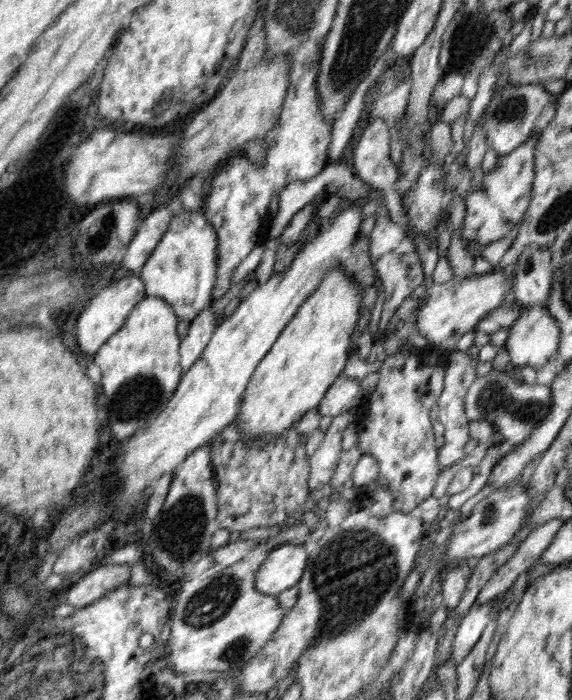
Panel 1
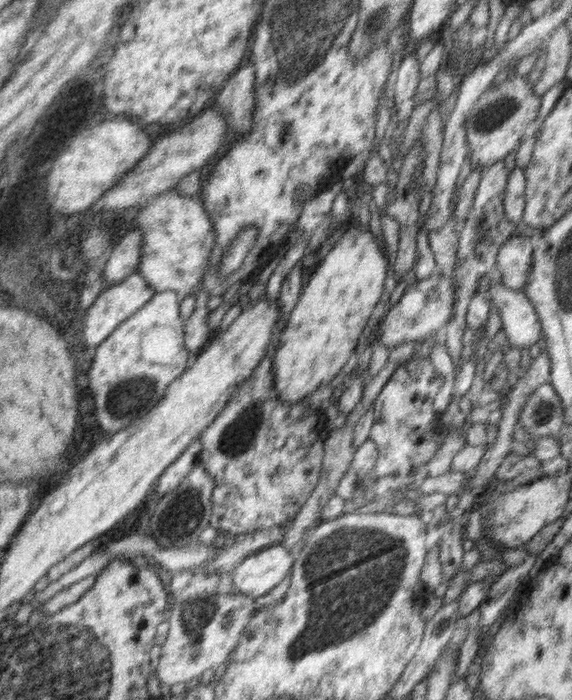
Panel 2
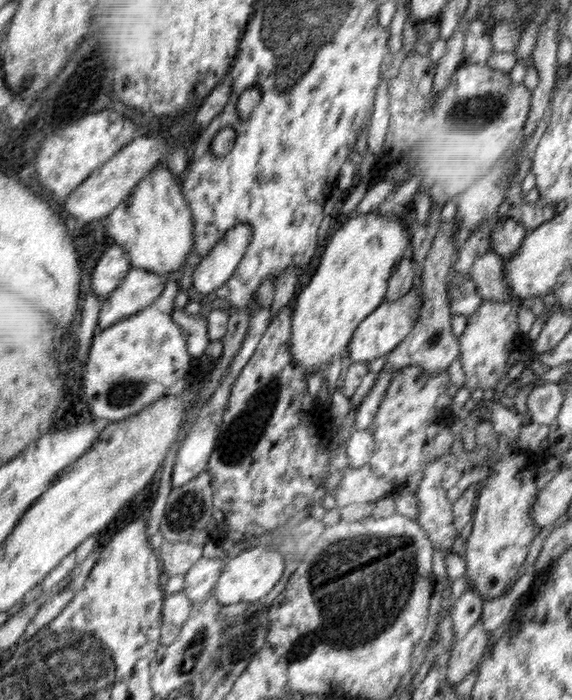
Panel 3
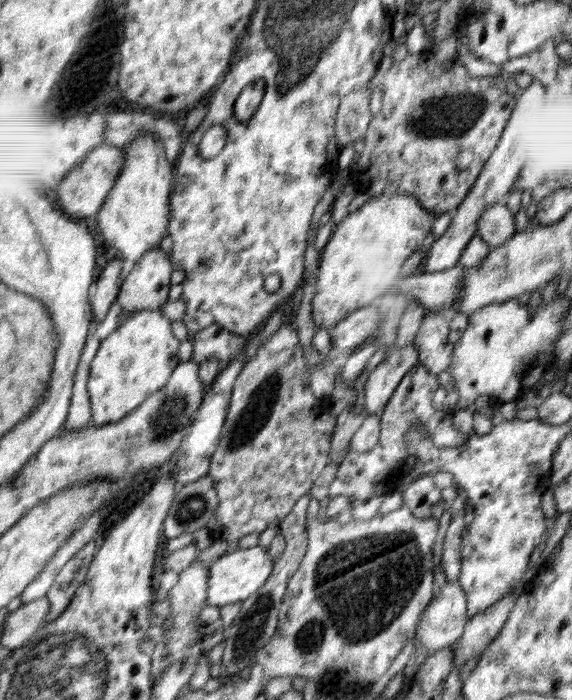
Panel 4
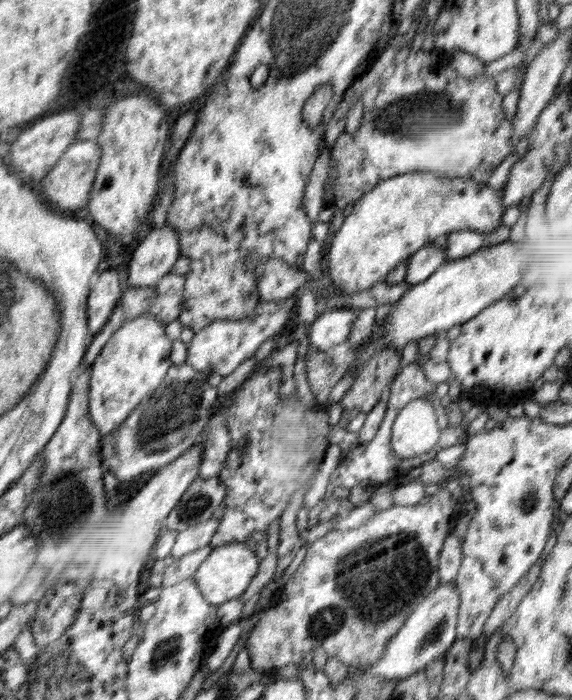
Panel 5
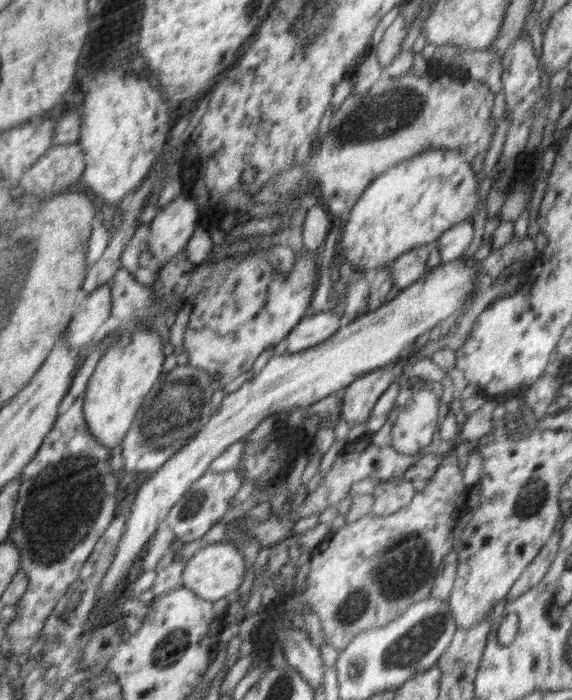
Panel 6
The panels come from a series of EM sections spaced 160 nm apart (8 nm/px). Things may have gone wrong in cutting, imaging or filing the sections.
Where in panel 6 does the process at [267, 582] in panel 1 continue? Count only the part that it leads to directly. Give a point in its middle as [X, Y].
[215, 570]

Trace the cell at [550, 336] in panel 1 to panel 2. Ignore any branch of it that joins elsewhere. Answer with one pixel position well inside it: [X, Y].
[520, 322]

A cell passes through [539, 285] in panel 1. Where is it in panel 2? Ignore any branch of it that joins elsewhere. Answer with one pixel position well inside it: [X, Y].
[515, 259]

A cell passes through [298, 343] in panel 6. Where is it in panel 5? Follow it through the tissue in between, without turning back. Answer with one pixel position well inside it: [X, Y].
[333, 328]

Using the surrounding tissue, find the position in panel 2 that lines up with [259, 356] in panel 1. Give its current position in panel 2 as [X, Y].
[264, 351]

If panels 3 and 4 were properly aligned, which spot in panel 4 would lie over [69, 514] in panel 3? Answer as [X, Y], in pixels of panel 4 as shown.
[70, 515]

